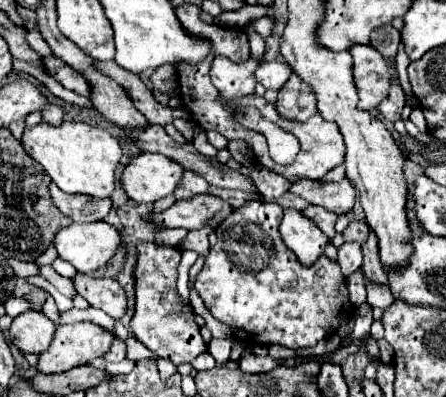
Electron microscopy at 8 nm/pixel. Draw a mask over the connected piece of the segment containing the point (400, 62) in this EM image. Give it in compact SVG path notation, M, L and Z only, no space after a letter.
M401 42L399 45L398 53L395 57L396 59L396 69L398 71L398 80L405 93L412 93L407 67L410 64L410 59L405 52L405 46Z

